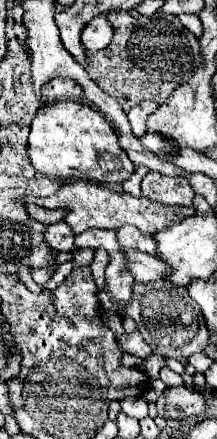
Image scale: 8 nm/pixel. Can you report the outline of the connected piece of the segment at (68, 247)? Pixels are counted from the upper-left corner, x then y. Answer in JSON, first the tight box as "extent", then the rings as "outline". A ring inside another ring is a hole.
{"extent":[44,222,74,254],"outline":[[[58,222],[46,228],[44,232],[44,242],[48,248],[58,254],[58,252],[72,252],[74,250],[74,232],[66,222]]]}

